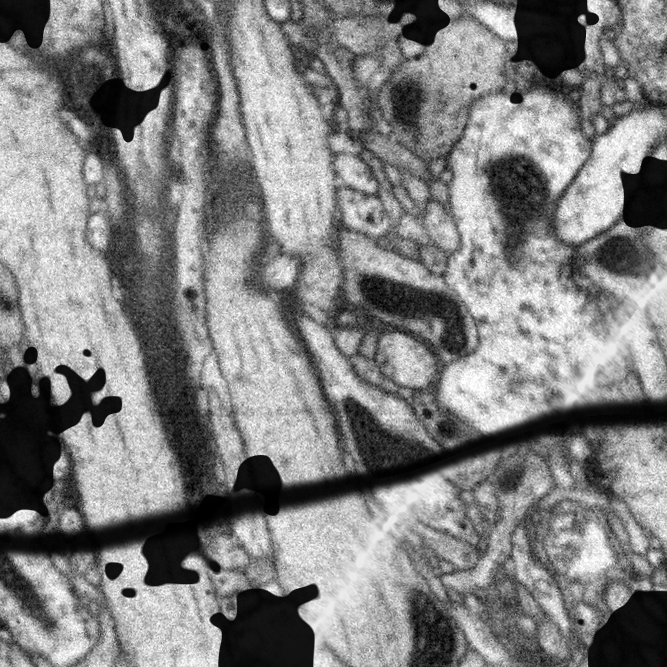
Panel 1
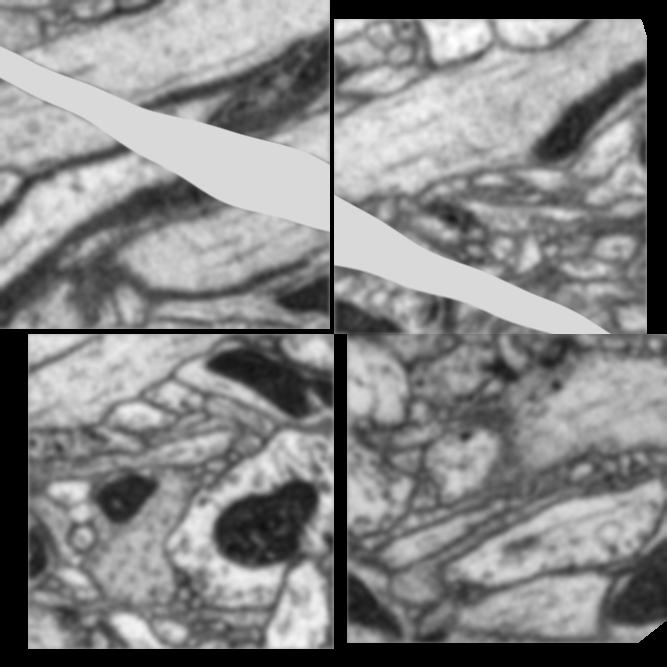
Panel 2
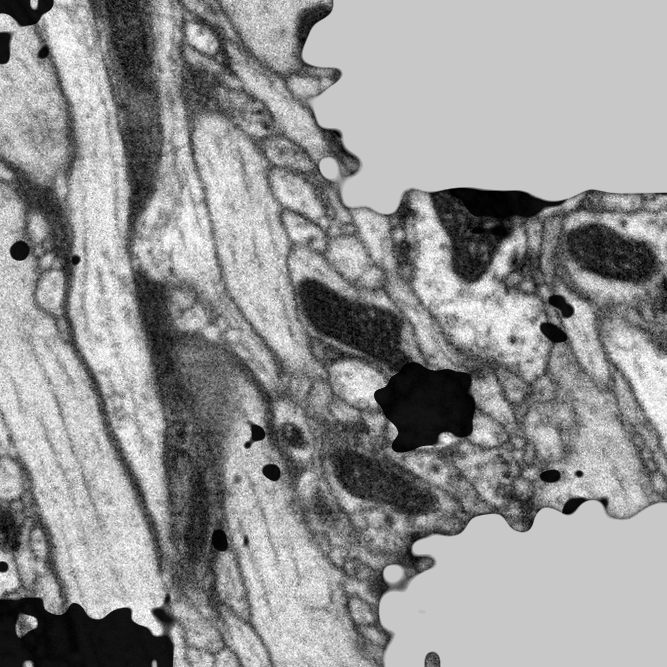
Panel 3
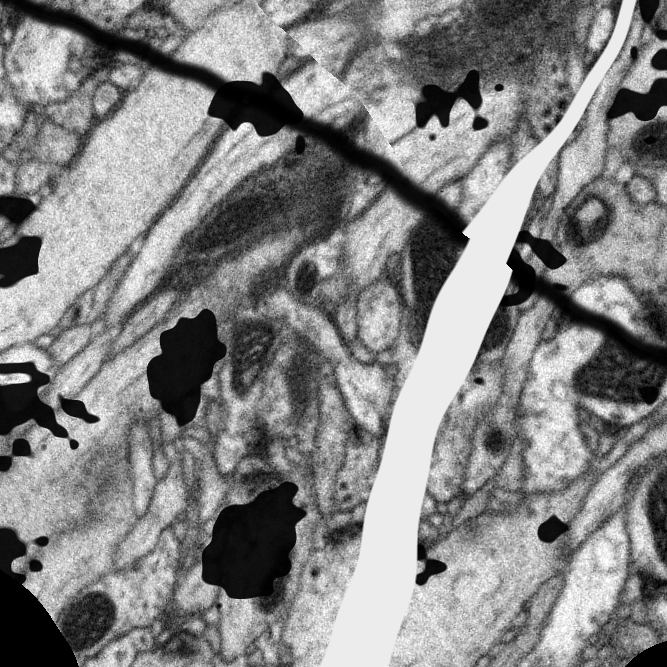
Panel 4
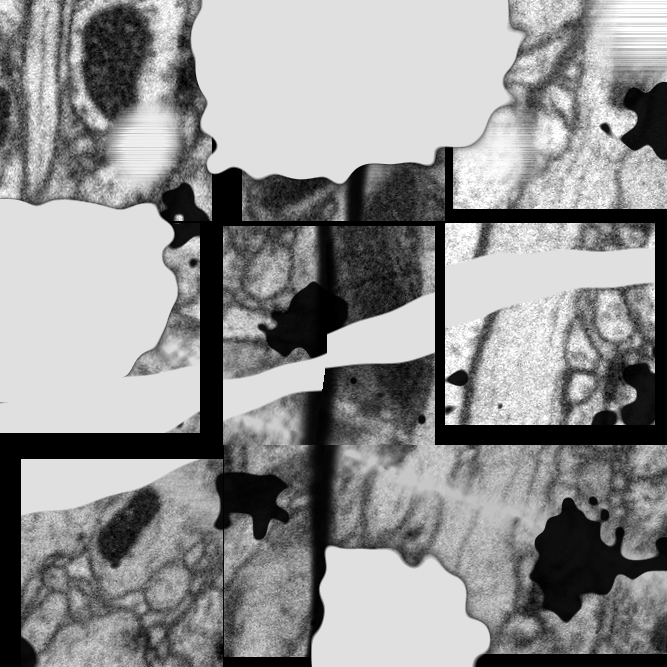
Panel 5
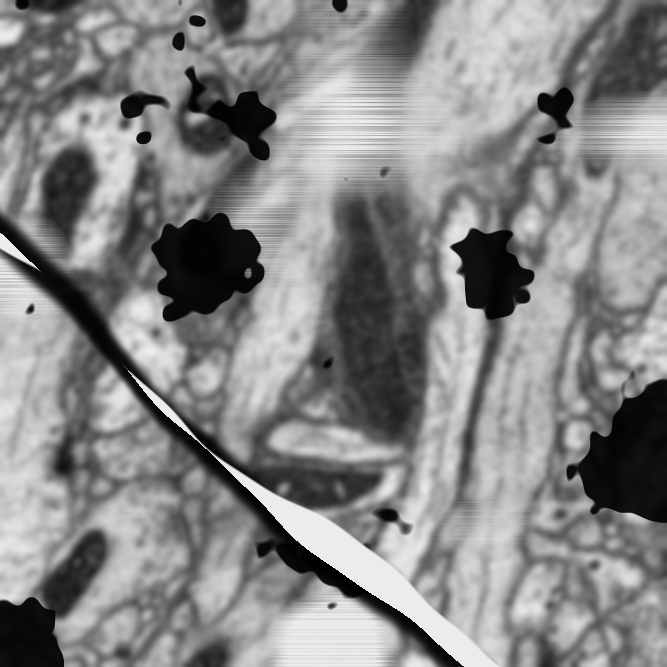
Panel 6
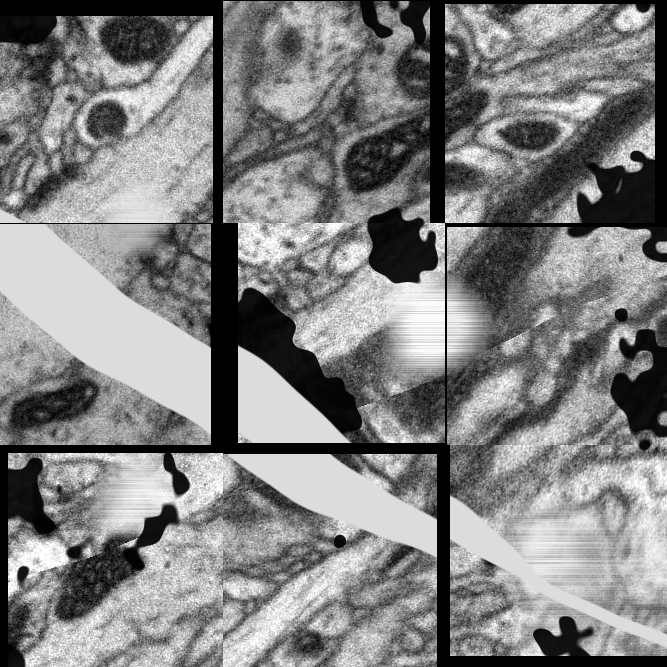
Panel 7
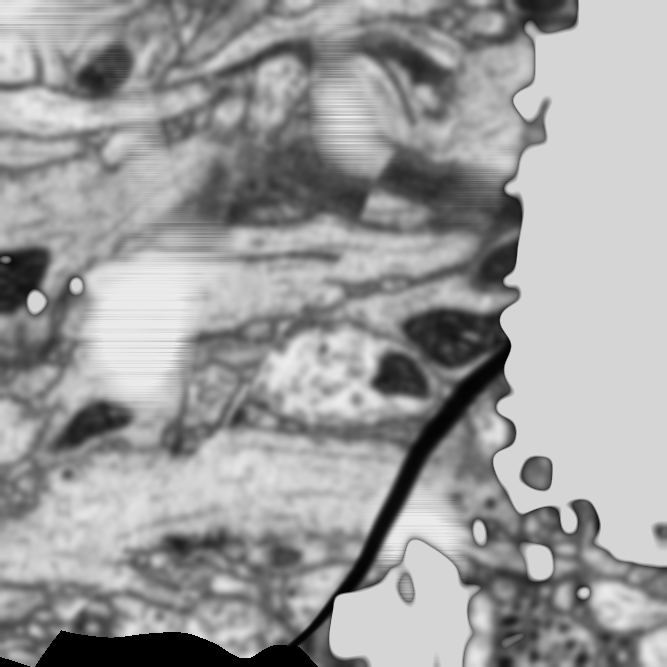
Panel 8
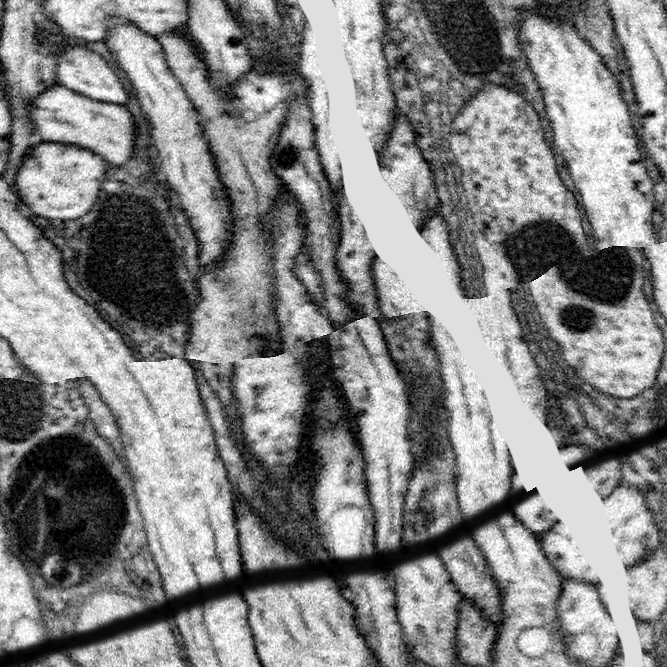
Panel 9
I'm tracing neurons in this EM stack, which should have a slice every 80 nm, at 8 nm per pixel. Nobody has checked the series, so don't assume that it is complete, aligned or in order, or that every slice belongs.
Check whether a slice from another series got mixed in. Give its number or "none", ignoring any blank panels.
9

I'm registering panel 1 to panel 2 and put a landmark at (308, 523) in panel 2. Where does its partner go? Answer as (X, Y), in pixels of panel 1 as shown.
(539, 246)

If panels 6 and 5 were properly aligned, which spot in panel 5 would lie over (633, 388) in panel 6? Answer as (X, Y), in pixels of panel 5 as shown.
(640, 339)

